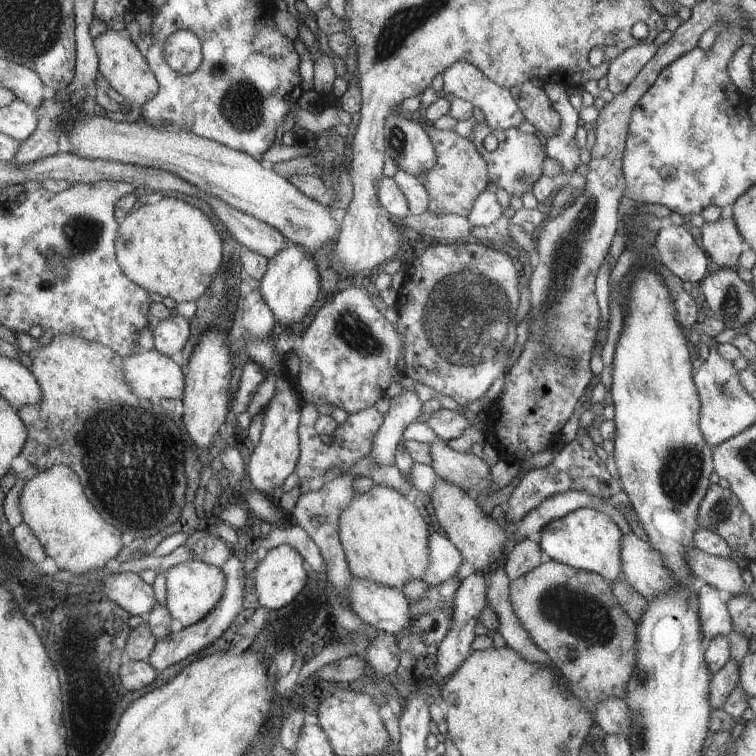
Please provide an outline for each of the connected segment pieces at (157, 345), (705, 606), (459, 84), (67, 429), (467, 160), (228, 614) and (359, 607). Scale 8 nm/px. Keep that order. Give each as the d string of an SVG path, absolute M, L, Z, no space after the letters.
M171 315L168 319L158 321L152 327L154 349L158 353L172 357L182 351L190 338L190 322L182 315Z
M700 583L700 618L706 643L717 635L729 636L733 623L728 609L729 594Z
M457 61L443 71L443 76L443 90L453 98L463 99L478 108L483 113L485 123L491 132L518 128L525 121L525 117L522 115L519 105L512 97L510 90L491 82L474 64L467 61Z
M56 333L52 337L52 342L46 346L38 346L36 350L32 350L27 354L32 360L30 370L33 376L40 382L40 388L43 390L43 398L41 403L36 405L20 407L18 413L21 420L25 421L26 428L29 429L29 441L25 444L22 456L32 465L37 466L39 470L49 469L54 464L61 463L68 466L80 479L84 494L90 499L90 504L96 508L98 514L104 518L110 526L118 528L122 534L130 534L134 538L144 538L144 536L152 536L156 532L160 532L162 528L172 526L176 520L182 516L182 506L184 506L184 490L186 490L186 476L184 476L184 440L182 438L170 438L170 436L180 436L180 430L176 428L176 424L172 422L172 418L168 418L162 412L156 412L159 408L156 401L148 401L136 396L132 390L132 386L128 384L124 374L124 358L120 354L113 352L112 349L95 341L88 341L80 336Z
M425 124L425 132L433 143L436 164L427 172L419 175L420 183L429 197L427 213L434 215L459 215L468 217L473 210L476 198L488 189L486 161L476 150L470 138L462 138L454 129L437 130L432 124Z
M236 551L236 553L222 564L221 568L227 577L227 587L221 602L218 603L218 606L201 623L179 628L171 636L166 636L166 640L160 640L160 642L156 643L154 650L148 656L149 663L156 670L165 670L168 666L172 666L176 662L182 662L184 658L188 658L192 654L199 656L202 652L210 652L210 650L206 650L206 646L210 646L212 642L216 642L226 632L226 628L236 620L236 616L240 614L242 602L244 602L244 584L246 584L243 557Z
M354 578L348 592L352 610L378 632L396 636L410 632L410 600L401 590Z

